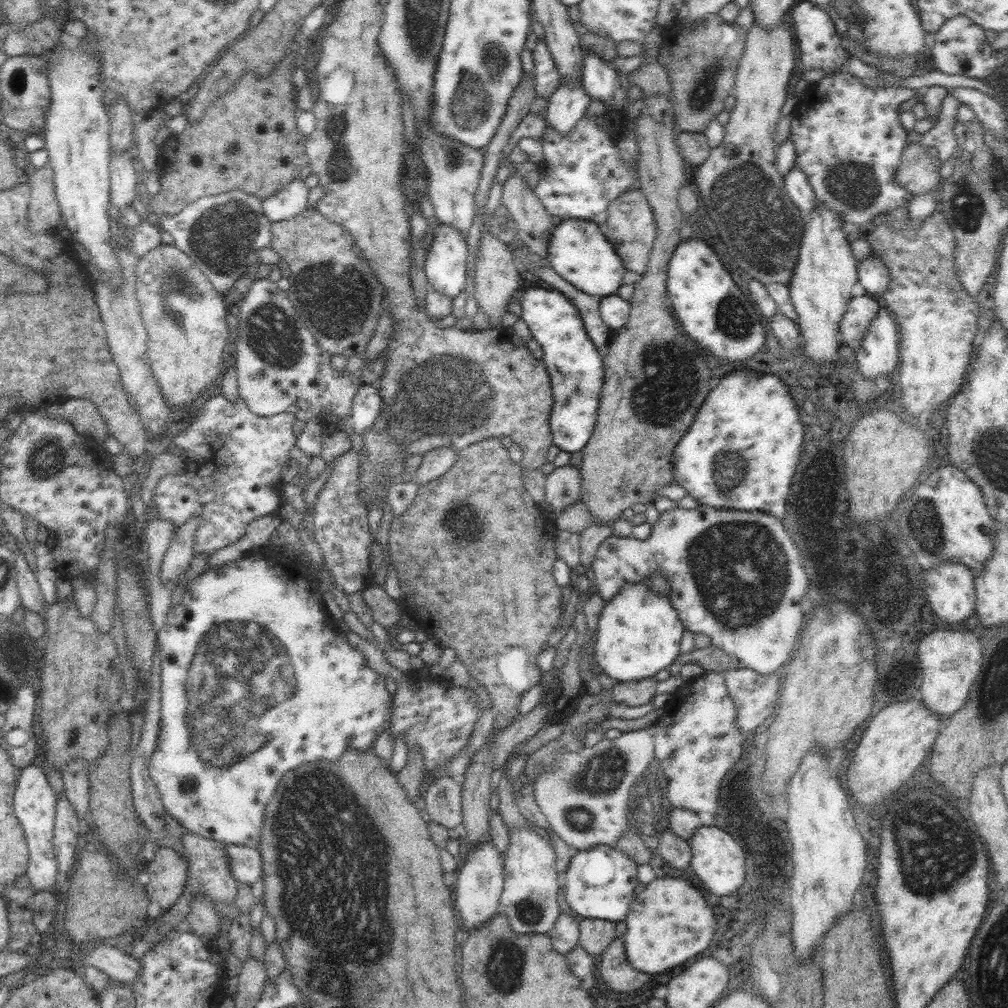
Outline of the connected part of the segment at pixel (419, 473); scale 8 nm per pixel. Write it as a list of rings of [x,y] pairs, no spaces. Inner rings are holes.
[[[449,444],[425,452],[422,462],[416,471],[415,483],[423,485],[446,474],[455,463],[457,454],[458,452],[452,450]]]

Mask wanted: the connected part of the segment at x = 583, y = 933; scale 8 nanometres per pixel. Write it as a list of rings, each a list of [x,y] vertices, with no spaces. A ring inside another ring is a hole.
[[[593,918],[579,921],[579,944],[597,959],[616,938],[615,922]]]

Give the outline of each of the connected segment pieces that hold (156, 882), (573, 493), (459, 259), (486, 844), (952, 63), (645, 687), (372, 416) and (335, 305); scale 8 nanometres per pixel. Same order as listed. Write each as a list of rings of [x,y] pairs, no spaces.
[[[158,846],[155,850],[155,858],[148,863],[146,874],[144,875],[144,887],[148,894],[148,899],[158,902],[161,912],[170,909],[184,894],[187,883],[188,867],[184,863],[184,857],[180,857],[176,851],[166,846]]]
[[[565,465],[556,467],[546,475],[545,500],[555,514],[560,514],[571,504],[580,500],[581,474],[576,467]]]
[[[441,224],[434,230],[434,240],[427,251],[426,261],[424,265],[424,273],[428,278],[428,285],[434,290],[445,296],[450,296],[455,299],[460,295],[460,292],[465,290],[466,286],[466,262],[469,260],[468,245],[466,237],[460,234],[450,224]]]
[[[484,841],[476,845],[467,856],[466,863],[458,872],[453,887],[454,908],[462,915],[462,922],[469,930],[491,921],[498,913],[499,900],[503,892],[503,858],[493,841]]]
[[[963,14],[946,20],[935,33],[934,46],[928,52],[934,68],[944,74],[962,74],[982,80],[998,71],[998,51],[986,41],[984,31],[979,24]]]
[[[654,677],[632,682],[617,682],[612,688],[612,698],[616,703],[623,702],[628,706],[642,706],[653,700],[658,683]]]
[[[365,383],[358,389],[352,404],[351,425],[362,435],[378,419],[383,398],[377,384]]]
[[[307,208],[291,219],[271,224],[270,247],[279,254],[280,260],[289,264],[288,297],[300,321],[312,332],[321,349],[330,355],[343,355],[347,358],[356,353],[364,354],[386,308],[383,304],[384,288],[376,280],[369,262],[356,246],[352,234],[339,224],[328,220],[320,211]]]

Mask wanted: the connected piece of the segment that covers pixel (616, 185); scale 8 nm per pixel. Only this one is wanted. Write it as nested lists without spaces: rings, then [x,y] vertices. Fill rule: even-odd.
[[[585,114],[570,134],[560,134],[551,124],[547,124],[540,142],[543,146],[544,158],[539,163],[542,179],[533,189],[540,202],[545,206],[550,216],[559,216],[561,220],[584,219],[604,226],[607,220],[609,204],[626,192],[636,190],[638,182],[637,165],[625,164],[619,156],[617,140],[621,135],[623,125],[616,123],[613,131],[606,133],[600,125],[596,125],[597,117]]]

